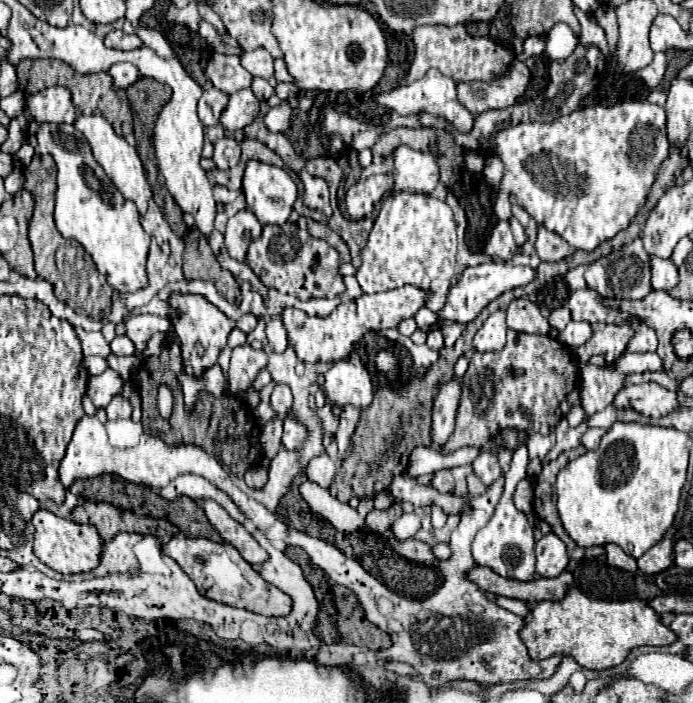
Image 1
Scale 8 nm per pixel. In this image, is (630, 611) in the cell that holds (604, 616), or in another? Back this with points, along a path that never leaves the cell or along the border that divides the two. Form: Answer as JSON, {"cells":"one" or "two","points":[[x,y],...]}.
{"cells":"one","points":[[617,609]]}

